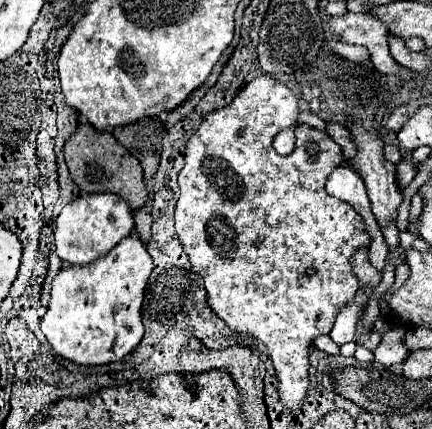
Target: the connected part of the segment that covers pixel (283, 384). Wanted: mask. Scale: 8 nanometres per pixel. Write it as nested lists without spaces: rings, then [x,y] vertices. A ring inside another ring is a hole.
[[[270,76],[254,78],[228,106],[206,114],[198,132],[188,140],[186,164],[178,174],[180,198],[174,216],[182,248],[194,272],[204,280],[212,312],[234,332],[252,334],[264,342],[276,370],[278,400],[288,412],[304,406],[314,340],[330,334],[340,310],[356,296],[358,280],[352,274],[350,258],[358,246],[370,244],[362,216],[324,190],[328,174],[344,162],[342,148],[328,134],[300,122],[298,114],[298,96]],[[286,128],[294,130],[296,148],[292,154],[280,156],[272,142]],[[308,142],[318,146],[316,156],[310,154]],[[308,268],[318,270],[308,276]]]

